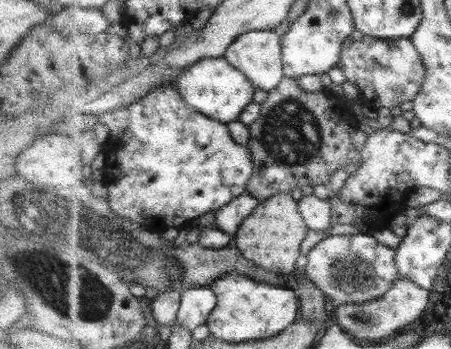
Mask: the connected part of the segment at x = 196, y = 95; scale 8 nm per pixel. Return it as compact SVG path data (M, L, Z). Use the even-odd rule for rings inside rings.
M225 56L200 60L174 79L172 85L178 88L182 98L194 110L224 124L239 120L244 109L254 100L256 86L252 84L252 80L246 74L239 72L232 64L229 64Z

